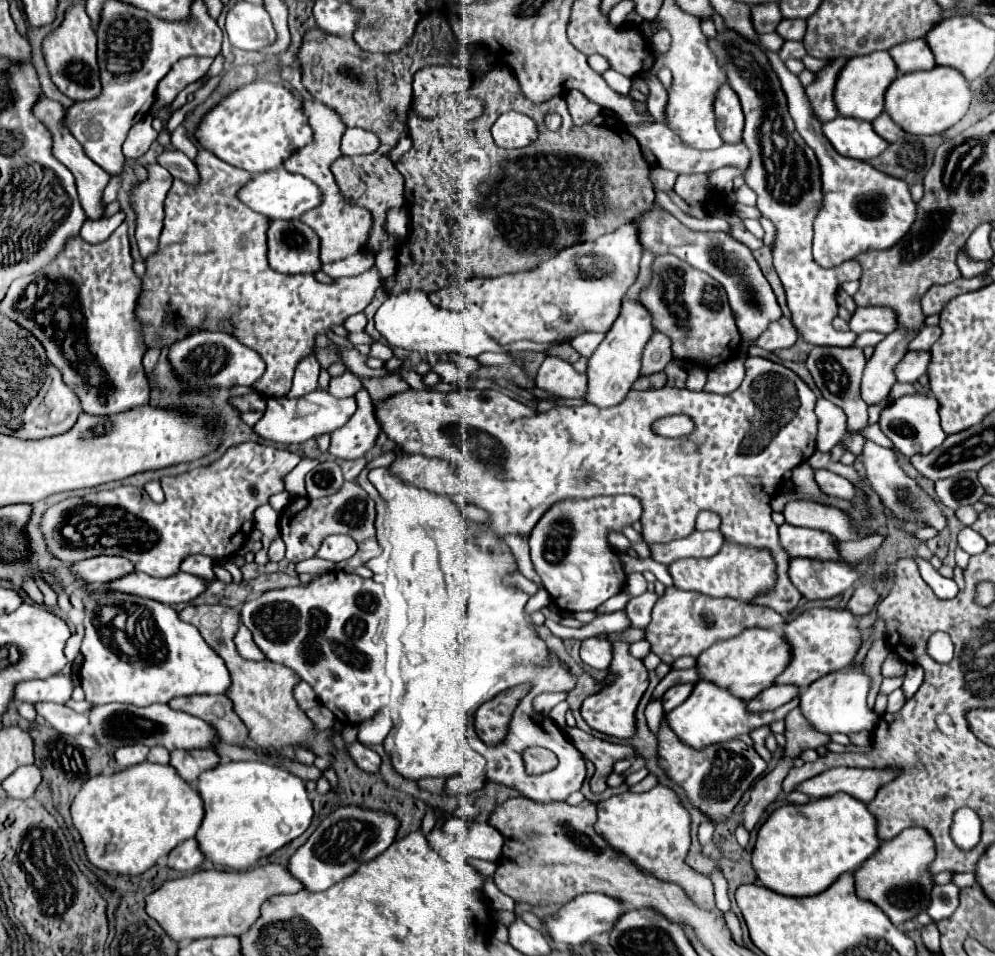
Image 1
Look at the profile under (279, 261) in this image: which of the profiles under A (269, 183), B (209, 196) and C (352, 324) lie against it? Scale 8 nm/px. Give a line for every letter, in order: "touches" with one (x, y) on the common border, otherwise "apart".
A: touches (285, 219)
B: touches (268, 260)
C: apart

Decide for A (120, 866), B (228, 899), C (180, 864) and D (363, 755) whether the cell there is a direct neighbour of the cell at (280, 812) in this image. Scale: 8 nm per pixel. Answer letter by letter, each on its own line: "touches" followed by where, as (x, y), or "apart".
A: touches (202, 807)
B: touches (240, 870)
C: touches (200, 849)
D: apart

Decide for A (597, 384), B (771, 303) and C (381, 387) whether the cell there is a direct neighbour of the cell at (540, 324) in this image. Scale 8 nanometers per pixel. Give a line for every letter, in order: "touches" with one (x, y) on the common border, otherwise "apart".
A: touches (617, 315)
B: touches (637, 236)
C: apart

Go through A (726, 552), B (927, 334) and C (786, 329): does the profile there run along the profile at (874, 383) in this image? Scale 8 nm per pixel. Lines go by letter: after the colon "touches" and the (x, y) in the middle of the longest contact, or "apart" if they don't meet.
A: apart
B: touches (912, 340)
C: apart

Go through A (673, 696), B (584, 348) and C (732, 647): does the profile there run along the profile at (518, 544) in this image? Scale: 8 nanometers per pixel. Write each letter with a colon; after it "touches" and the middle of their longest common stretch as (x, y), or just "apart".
A: apart
B: apart
C: apart

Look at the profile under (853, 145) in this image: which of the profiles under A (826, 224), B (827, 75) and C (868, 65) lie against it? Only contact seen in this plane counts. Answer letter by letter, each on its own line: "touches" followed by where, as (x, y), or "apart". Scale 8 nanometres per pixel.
A: touches (836, 150)
B: touches (830, 120)
C: touches (854, 118)

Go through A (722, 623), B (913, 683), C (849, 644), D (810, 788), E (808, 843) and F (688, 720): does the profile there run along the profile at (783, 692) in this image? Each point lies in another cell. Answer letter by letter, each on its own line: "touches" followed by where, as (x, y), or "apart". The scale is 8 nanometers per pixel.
A: apart
B: apart
C: touches (789, 684)
D: apart
E: apart
F: touches (770, 710)

